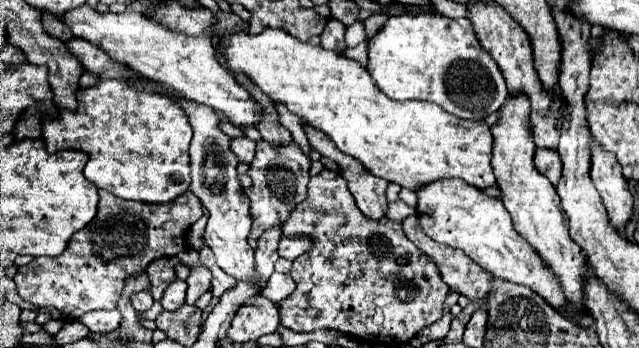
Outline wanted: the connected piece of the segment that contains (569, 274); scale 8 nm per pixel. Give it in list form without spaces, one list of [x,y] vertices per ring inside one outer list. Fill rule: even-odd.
[[[508,97],[500,107],[498,121],[490,127],[490,131],[494,135],[492,169],[496,175],[496,185],[500,189],[500,201],[512,215],[514,229],[530,241],[530,245],[544,259],[544,263],[548,263],[556,277],[560,277],[558,281],[568,301],[578,305],[578,309],[586,309],[582,299],[586,257],[568,235],[568,219],[560,209],[560,197],[554,185],[534,167],[532,159],[536,145],[532,141],[532,135],[528,133],[528,101],[524,101],[524,97]]]

